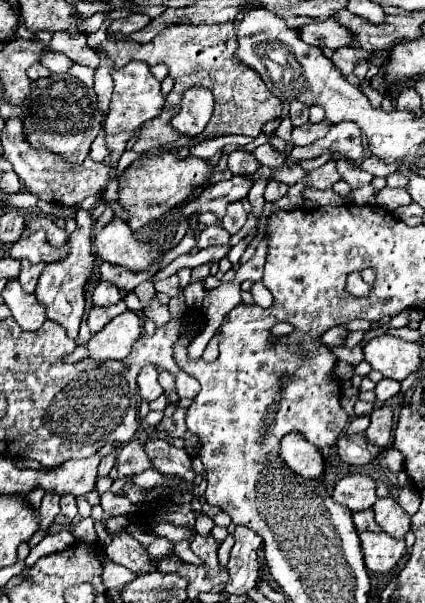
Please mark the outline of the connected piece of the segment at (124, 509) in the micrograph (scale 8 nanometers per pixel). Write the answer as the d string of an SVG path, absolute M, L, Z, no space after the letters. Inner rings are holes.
M105 492L100 496L100 505L103 510L109 511L113 515L128 515L138 510L138 507L133 505L125 496L115 495L112 492Z

